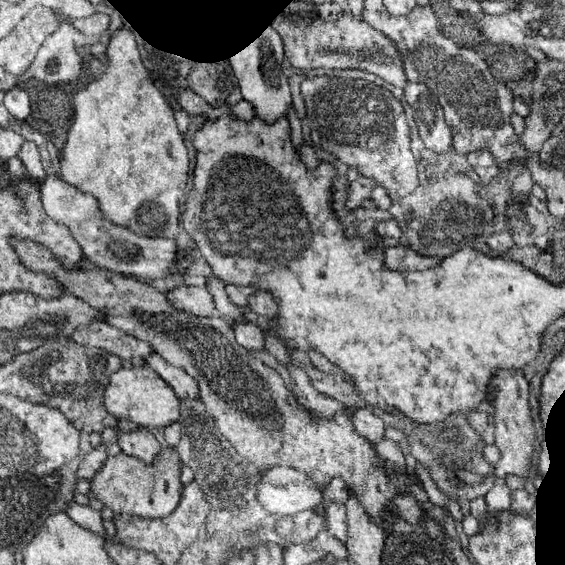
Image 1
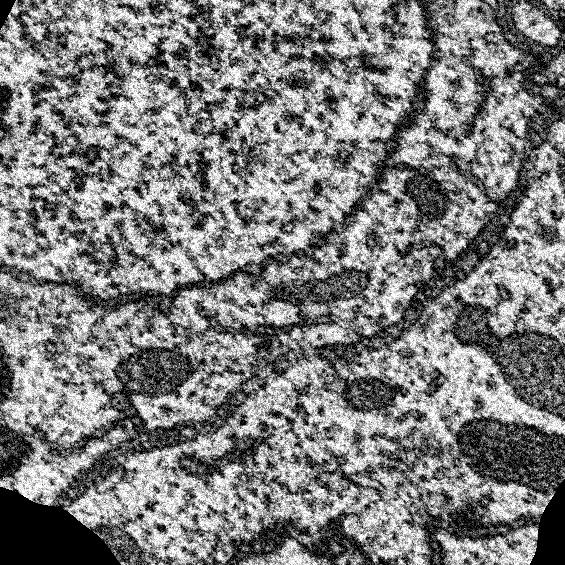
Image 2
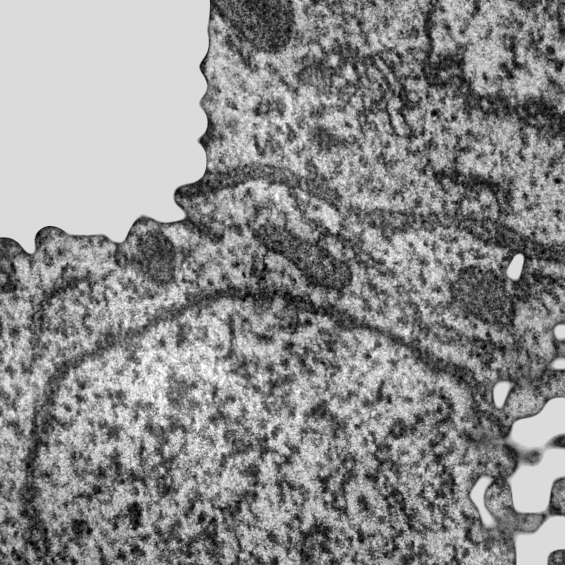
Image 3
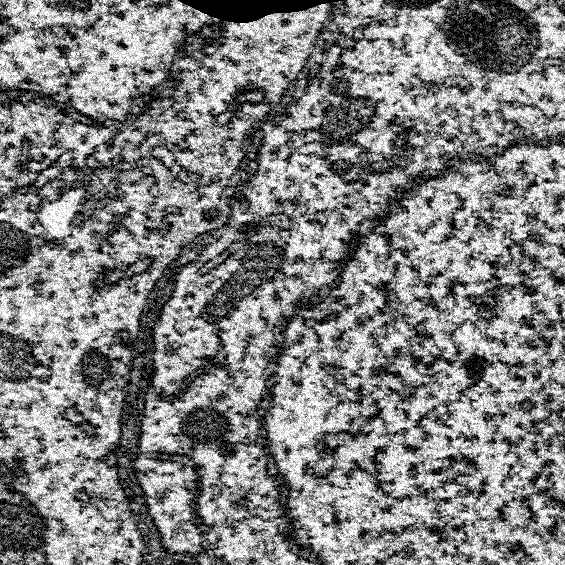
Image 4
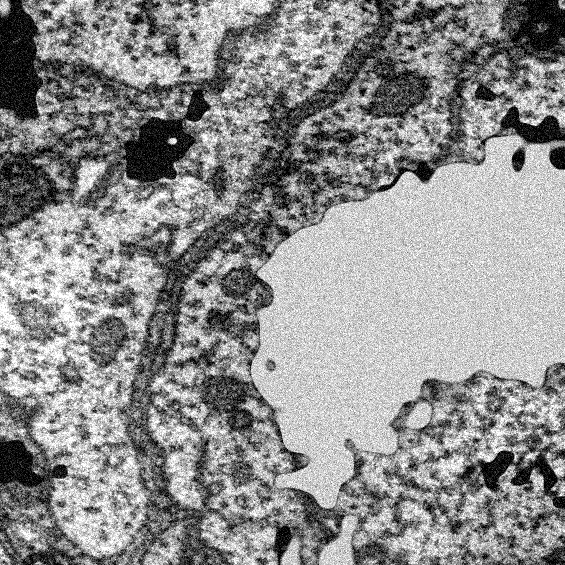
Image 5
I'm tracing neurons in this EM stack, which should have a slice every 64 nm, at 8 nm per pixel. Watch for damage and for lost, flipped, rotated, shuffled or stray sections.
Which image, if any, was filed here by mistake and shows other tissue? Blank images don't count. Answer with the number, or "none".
1

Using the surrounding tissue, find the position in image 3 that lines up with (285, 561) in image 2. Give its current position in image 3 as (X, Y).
(496, 61)

